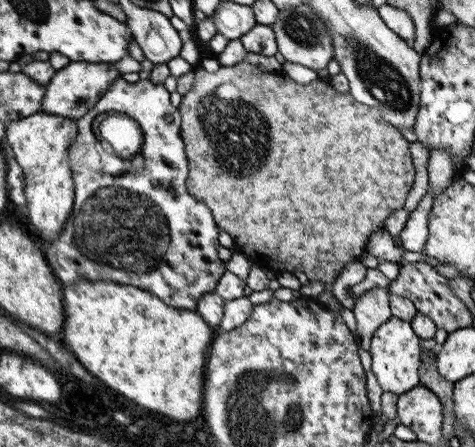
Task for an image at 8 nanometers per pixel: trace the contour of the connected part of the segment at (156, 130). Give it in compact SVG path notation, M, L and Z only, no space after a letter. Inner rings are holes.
M119 77L110 84L106 93L96 103L96 106L87 111L82 117L77 119L77 136L74 143L69 147L68 155L70 156L72 179L74 180L74 205L71 216L69 217L66 227L60 232L60 235L44 250L45 258L57 279L63 285L72 285L78 279L90 279L90 281L98 281L98 279L106 279L106 281L114 281L119 284L131 285L139 287L144 291L157 295L163 303L167 303L170 307L197 312L198 300L208 292L214 292L218 280L227 270L225 263L218 256L218 233L220 228L214 221L214 216L207 205L196 199L187 190L185 181L189 176L189 161L181 138L181 115L176 107L173 107L170 101L170 92L163 84L152 83L148 77L142 77L135 83L130 83L124 78ZM108 113L126 114L128 117L135 119L141 127L143 133L143 144L138 153L135 153L132 159L122 159L118 157L112 147L107 143L102 143L95 135L95 123L103 115Z

